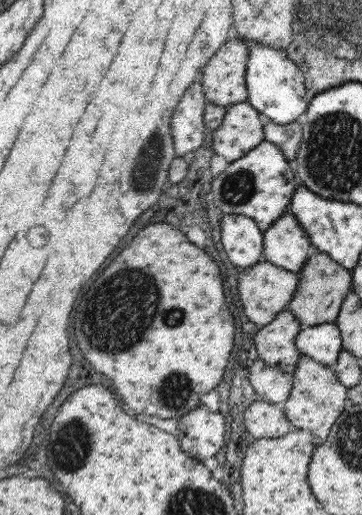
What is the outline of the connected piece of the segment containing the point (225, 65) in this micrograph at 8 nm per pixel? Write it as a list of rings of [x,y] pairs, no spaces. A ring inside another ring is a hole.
[[[235,34],[211,57],[199,79],[209,103],[228,107],[248,100],[246,85],[249,45]]]

